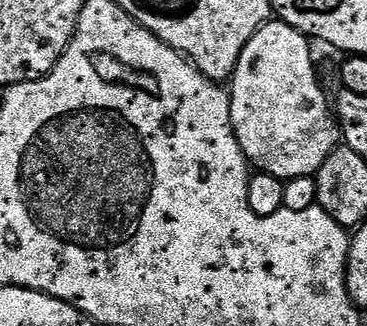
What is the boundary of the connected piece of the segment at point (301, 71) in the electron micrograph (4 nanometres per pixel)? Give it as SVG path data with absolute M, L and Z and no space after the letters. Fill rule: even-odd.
M271 19L265 25L260 26L256 31L256 35L252 35L252 39L248 39L248 43L244 47L244 51L234 68L234 75L228 82L232 127L234 128L236 139L240 143L240 147L244 151L247 162L255 170L270 173L274 177L283 179L289 179L291 177L314 177L318 172L318 168L324 163L324 159L328 159L330 152L337 149L340 144L340 126L335 114L332 112L331 102L330 105L326 102L326 93L322 90L321 83L318 82L318 73L314 70L314 57L310 54L310 45L312 46L311 38L301 33L299 29L293 29L290 24L281 19Z

